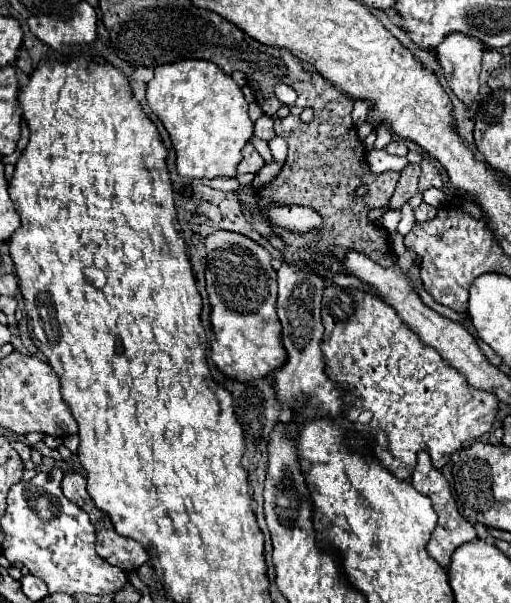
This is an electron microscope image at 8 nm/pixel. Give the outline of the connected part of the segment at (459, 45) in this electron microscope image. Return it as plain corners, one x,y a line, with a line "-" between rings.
461,34
447,36
435,50
449,88
465,104
471,104
479,92
483,52
485,46
479,40

